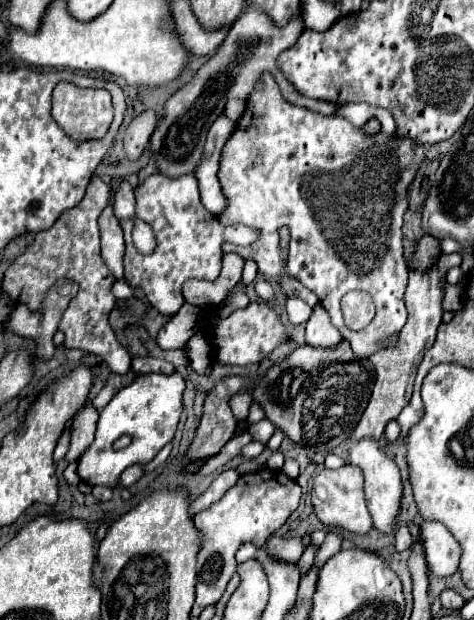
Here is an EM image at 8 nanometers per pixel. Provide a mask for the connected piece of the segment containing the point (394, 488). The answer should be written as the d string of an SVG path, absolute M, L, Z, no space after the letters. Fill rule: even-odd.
M349 437L347 439L347 461L351 465L357 465L363 471L365 499L367 499L369 513L373 515L373 527L383 531L383 533L389 533L395 525L395 517L399 515L399 501L401 501L401 493L403 493L399 467L395 465L395 461L387 453L383 453L377 439L353 439L353 437Z

